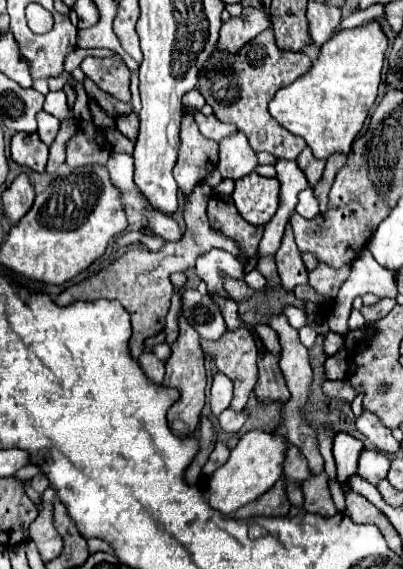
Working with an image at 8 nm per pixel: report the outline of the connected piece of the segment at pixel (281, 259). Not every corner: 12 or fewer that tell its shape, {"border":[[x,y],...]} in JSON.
{"border":[[289,225],[275,253],[283,289],[307,283]]}

